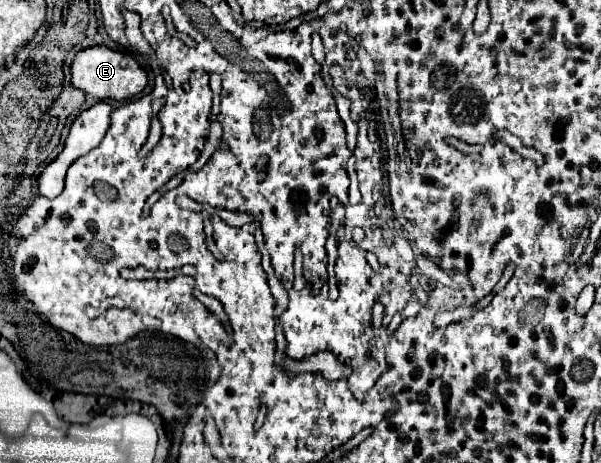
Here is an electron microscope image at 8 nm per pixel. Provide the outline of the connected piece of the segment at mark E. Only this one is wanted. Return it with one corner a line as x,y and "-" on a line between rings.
90,46
80,50
74,56
70,74
72,74
72,86
96,100
128,100
140,94
148,82
144,68
130,54
116,52
106,46

